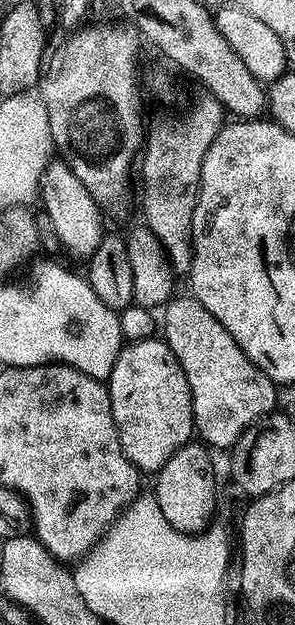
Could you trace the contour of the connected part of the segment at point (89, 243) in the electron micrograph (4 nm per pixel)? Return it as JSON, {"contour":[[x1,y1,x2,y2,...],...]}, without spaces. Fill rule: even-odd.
{"contour":[[54,159,46,167,45,174,41,177,39,201,55,225,62,250,66,254,69,252,73,257,88,259,95,251,95,247,99,247,103,236,103,211,95,203,95,199,91,199,91,191,87,191,87,187,83,187,83,183,75,179,71,167,64,161]]}

